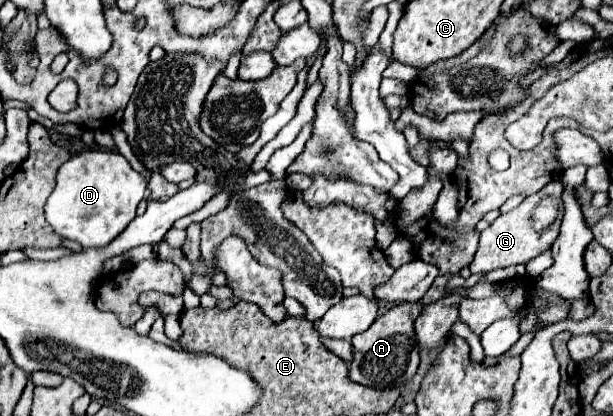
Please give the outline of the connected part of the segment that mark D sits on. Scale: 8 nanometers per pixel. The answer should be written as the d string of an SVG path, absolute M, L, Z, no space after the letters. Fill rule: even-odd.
M83 150L73 154L57 172L57 184L45 204L45 216L51 228L61 236L79 242L83 248L101 248L117 238L127 224L135 218L139 202L145 198L147 178L131 168L125 156L117 150Z

